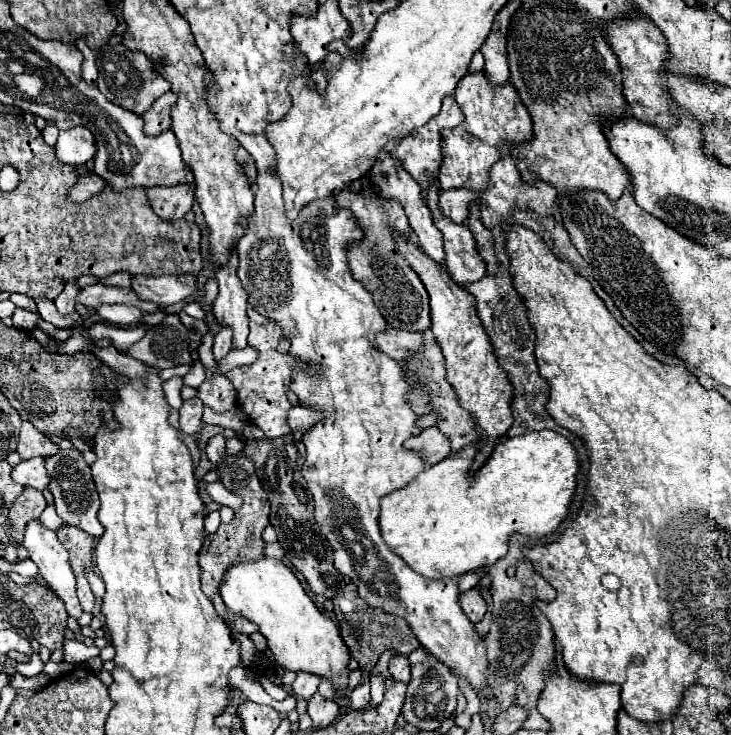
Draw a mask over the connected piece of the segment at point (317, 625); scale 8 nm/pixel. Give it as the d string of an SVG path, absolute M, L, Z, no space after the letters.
M263 558L233 564L233 568L229 568L225 574L221 596L231 612L259 626L259 632L267 638L275 660L285 670L329 678L335 694L345 696L349 690L349 650L341 640L335 622L319 612L295 574L281 560Z

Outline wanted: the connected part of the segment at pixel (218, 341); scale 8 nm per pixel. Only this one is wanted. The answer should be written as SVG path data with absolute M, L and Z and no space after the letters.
M225 326L215 334L213 354L215 354L215 358L223 358L231 348L233 348L233 330Z

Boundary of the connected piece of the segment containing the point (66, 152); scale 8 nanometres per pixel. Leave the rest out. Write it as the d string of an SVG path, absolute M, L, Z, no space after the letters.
M75 126L71 130L59 132L55 152L57 152L59 162L63 164L71 164L71 166L87 164L97 152L95 138L91 130L87 130L85 126Z

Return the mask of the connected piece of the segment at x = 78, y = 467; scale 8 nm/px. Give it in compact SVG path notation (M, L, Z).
M47 458L47 470L51 474L51 494L55 496L55 510L59 518L69 524L77 526L85 532L89 532L93 538L99 538L103 534L103 526L97 520L97 510L99 510L99 496L93 484L91 468L85 464L83 458L75 458L71 462L61 462L59 458Z

